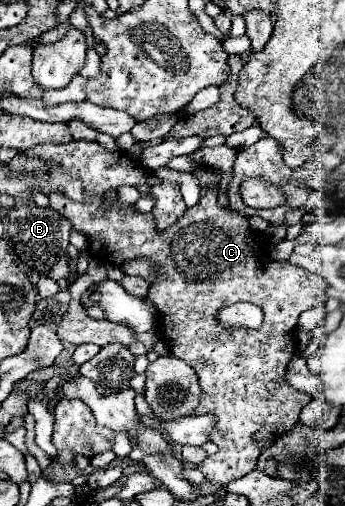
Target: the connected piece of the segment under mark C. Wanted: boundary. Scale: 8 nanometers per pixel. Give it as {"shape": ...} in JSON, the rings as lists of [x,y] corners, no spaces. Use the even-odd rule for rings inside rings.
{"shape":[[[71,140],[67,144],[39,144],[35,148],[25,150],[23,154],[29,158],[43,158],[55,166],[61,166],[71,178],[79,178],[83,182],[81,186],[87,192],[87,198],[91,198],[89,202],[73,202],[59,192],[51,192],[47,194],[47,198],[49,198],[51,208],[57,208],[61,214],[65,214],[65,218],[71,220],[73,228],[87,236],[89,252],[93,258],[99,258],[111,264],[123,264],[133,258],[145,256],[159,264],[157,280],[149,288],[149,300],[155,302],[157,312],[159,312],[157,332],[169,344],[169,352],[185,360],[199,376],[201,396],[199,396],[195,414],[197,416],[213,414],[217,418],[213,430],[209,432],[209,440],[219,446],[219,452],[213,454],[213,458],[205,458],[197,468],[201,468],[207,482],[215,486],[223,486],[225,482],[251,472],[255,468],[255,462],[261,450],[267,444],[273,444],[279,436],[287,434],[297,422],[301,408],[311,400],[309,394],[299,392],[291,386],[279,386],[279,384],[283,384],[281,378],[287,372],[287,364],[295,352],[295,326],[297,326],[299,314],[317,304],[325,304],[327,300],[325,278],[319,274],[307,272],[299,266],[271,260],[267,252],[271,248],[269,238],[261,234],[253,234],[245,216],[237,216],[237,212],[227,212],[219,208],[217,188],[221,182],[221,174],[211,166],[199,166],[193,172],[201,188],[199,202],[193,208],[187,208],[187,212],[177,224],[165,230],[157,230],[153,214],[141,214],[133,208],[133,204],[129,206],[119,206],[117,202],[105,204],[105,192],[109,190],[117,192],[119,186],[137,188],[139,184],[145,184],[151,187],[160,183],[160,179],[155,174],[149,174],[141,164],[135,164],[135,160],[127,156],[127,152],[113,152],[113,150],[99,146],[97,142]],[[235,302],[251,302],[259,306],[265,312],[265,320],[261,328],[227,330],[225,326],[221,326],[217,322],[217,312],[223,306],[229,306]]]}

